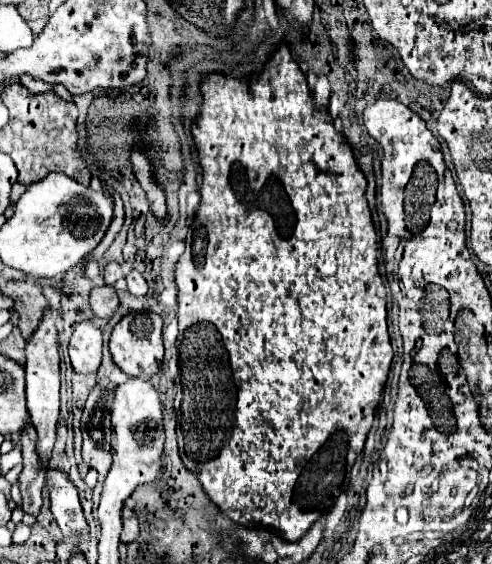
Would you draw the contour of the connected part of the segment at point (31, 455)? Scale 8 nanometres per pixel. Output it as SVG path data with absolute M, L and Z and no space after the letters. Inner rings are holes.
M26 424L20 430L20 448L22 448L22 472L18 478L20 494L22 494L22 510L26 514L38 516L42 506L42 488L46 484L44 472L38 470L38 456L36 456L36 430L32 424Z

